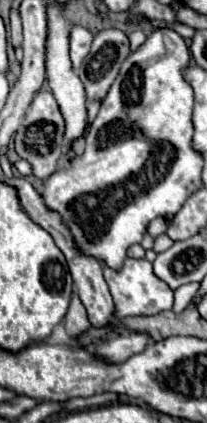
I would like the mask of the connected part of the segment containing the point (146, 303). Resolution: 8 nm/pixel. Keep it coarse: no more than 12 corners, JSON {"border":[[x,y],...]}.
{"border":[[151,262],[103,266],[117,318],[171,310],[175,292]]}

